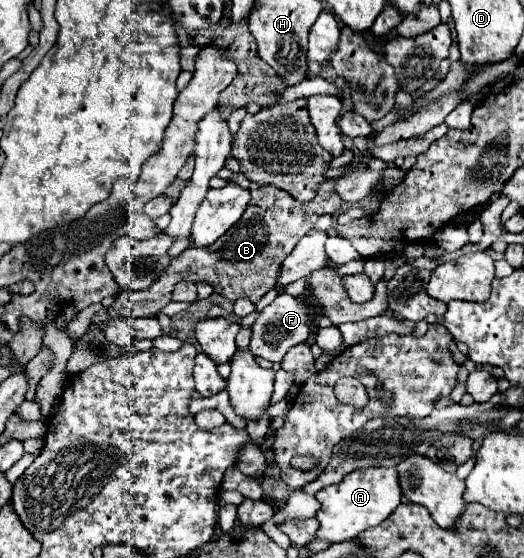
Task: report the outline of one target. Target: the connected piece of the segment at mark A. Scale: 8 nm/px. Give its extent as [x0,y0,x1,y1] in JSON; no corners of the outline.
[315,466,401,542]

